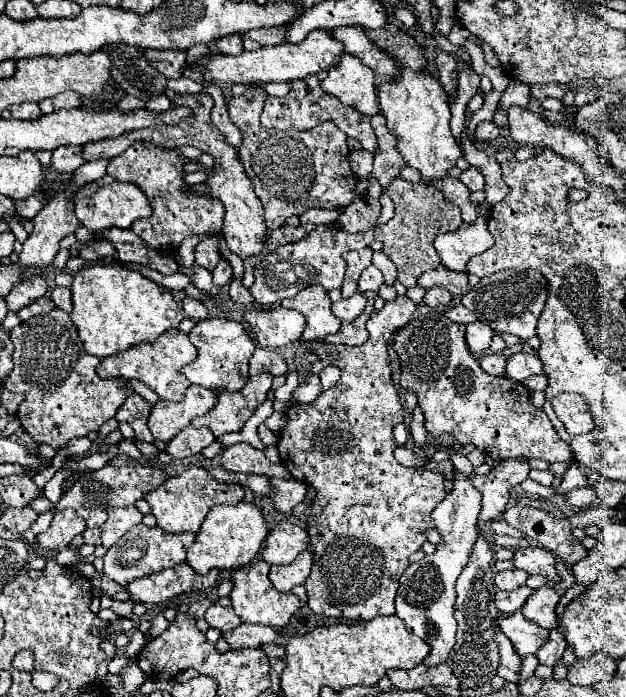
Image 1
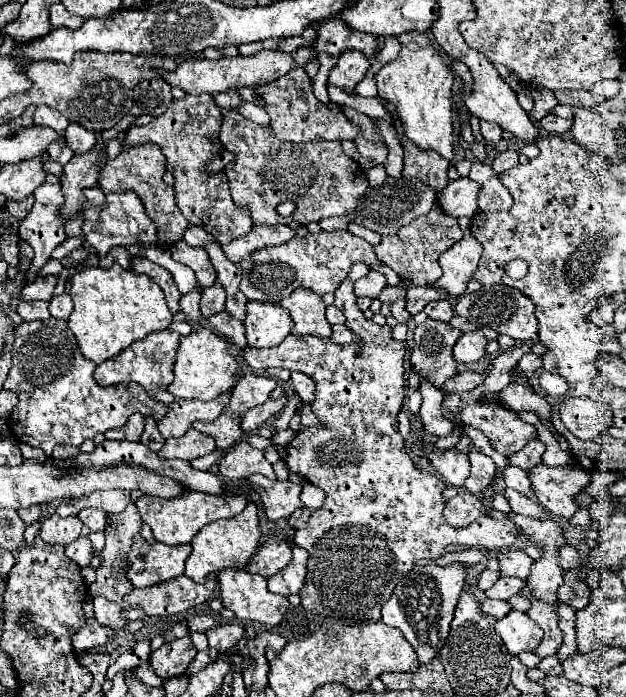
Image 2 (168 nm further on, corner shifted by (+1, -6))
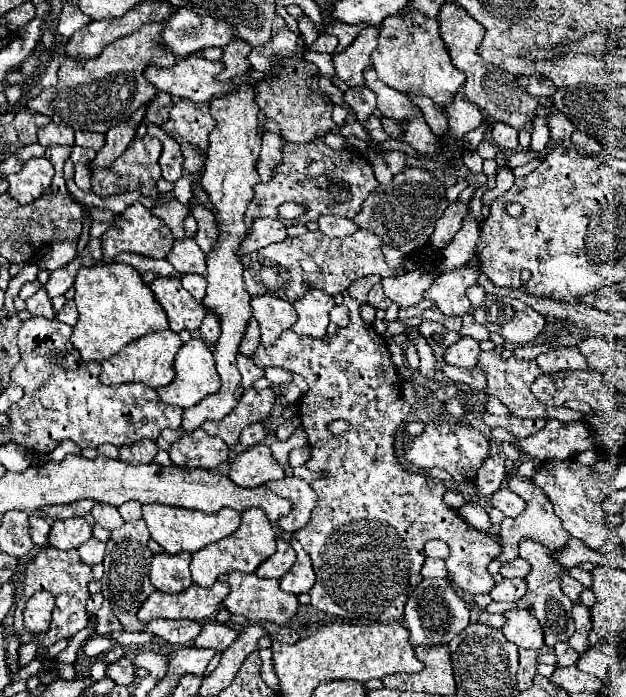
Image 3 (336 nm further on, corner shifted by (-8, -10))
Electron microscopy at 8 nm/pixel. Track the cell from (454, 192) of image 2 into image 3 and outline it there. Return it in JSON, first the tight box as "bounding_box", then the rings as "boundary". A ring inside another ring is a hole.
{"bounding_box":[429,202,467,250],"boundary":[[[459,202],[451,204],[451,206],[445,210],[443,218],[437,220],[437,226],[435,226],[435,230],[433,230],[433,234],[431,234],[431,240],[429,240],[435,250],[445,248],[445,246],[453,240],[453,236],[455,236],[457,230],[461,228],[461,222],[463,222],[463,216],[465,216],[465,214],[467,214],[467,206],[465,206],[465,204],[459,204]]]}

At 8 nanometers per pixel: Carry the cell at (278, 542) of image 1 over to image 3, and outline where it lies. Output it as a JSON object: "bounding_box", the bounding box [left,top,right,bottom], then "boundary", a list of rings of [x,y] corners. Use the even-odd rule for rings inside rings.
{"bounding_box":[255,540,295,578],"boundary":[[[277,540],[277,552],[271,558],[267,558],[255,570],[255,574],[261,578],[281,578],[283,574],[287,574],[293,562],[295,562],[295,550],[291,548],[291,544],[285,540]]]}

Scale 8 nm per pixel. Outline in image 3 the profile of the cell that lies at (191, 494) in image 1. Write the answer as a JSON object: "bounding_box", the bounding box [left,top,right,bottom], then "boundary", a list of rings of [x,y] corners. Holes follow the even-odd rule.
{"bounding_box":[143,504,241,554],"boundary":[[[145,504],[143,506],[143,520],[147,522],[147,528],[151,532],[151,538],[169,554],[179,554],[179,552],[197,552],[203,546],[221,540],[225,536],[231,536],[237,526],[241,516],[231,510],[223,508],[215,514],[207,514],[201,510],[187,510],[187,508],[177,508],[177,506],[167,506],[167,504]]]}

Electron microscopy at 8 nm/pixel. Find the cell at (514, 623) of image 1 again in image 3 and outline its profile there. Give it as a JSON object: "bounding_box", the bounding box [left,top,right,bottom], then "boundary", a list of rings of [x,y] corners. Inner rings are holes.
{"bounding_box":[501,608,543,650],"boundary":[[[521,608],[507,610],[505,618],[507,622],[503,624],[501,632],[509,642],[517,644],[519,648],[533,648],[533,650],[543,646],[543,630],[537,618],[527,614],[527,610]]]}

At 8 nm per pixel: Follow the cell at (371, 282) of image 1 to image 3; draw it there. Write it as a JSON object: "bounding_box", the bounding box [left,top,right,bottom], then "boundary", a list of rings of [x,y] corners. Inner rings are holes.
{"bounding_box":[347,276,381,302],"boundary":[[[363,276],[363,278],[355,280],[355,282],[347,288],[347,294],[349,294],[351,298],[355,298],[357,302],[367,302],[367,292],[369,292],[369,288],[371,288],[373,284],[377,284],[377,282],[381,282],[379,276]]]}

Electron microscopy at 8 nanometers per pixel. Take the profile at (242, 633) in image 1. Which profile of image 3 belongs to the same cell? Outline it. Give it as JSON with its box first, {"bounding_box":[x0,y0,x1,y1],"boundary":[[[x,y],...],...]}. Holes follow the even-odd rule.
{"bounding_box":[193,622,237,652],"boundary":[[[205,622],[203,630],[195,636],[193,646],[197,648],[215,648],[219,652],[227,650],[237,638],[237,632],[231,626],[219,624],[219,622]]]}

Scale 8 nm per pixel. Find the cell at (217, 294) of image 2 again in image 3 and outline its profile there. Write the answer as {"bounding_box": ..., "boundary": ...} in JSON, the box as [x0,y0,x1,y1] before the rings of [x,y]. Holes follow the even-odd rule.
{"bounding_box":[199,312,219,344],"boundary":[[[207,312],[207,316],[205,316],[199,332],[201,332],[201,338],[207,344],[215,344],[217,338],[219,338],[219,318],[213,312]]]}

